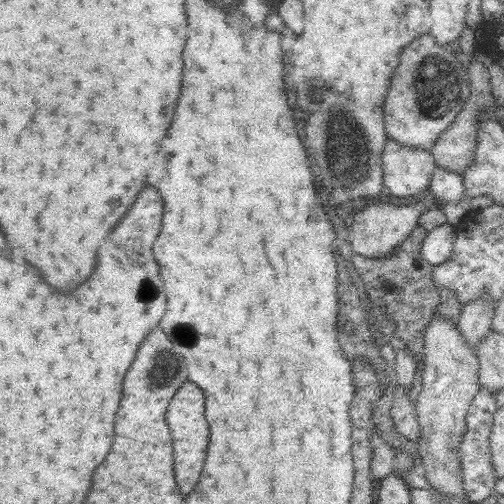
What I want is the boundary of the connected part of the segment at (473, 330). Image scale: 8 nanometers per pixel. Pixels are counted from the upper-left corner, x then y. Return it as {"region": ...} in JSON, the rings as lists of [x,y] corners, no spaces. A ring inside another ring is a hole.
{"region":[[[487,294],[461,308],[457,328],[461,336],[467,340],[467,344],[473,348],[473,352],[477,352],[481,340],[489,338],[489,334],[493,332],[491,330],[493,314],[495,314],[495,302],[487,298]]]}

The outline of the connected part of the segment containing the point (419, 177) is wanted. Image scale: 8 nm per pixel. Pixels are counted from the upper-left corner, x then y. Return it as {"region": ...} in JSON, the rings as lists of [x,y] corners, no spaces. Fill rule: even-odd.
{"region":[[[389,138],[381,154],[381,166],[385,194],[405,200],[425,194],[435,170],[433,154],[429,150],[403,148]]]}

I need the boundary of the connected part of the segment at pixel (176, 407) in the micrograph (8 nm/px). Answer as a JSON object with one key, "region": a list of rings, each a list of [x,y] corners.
{"region":[[[185,380],[181,388],[175,392],[171,398],[167,412],[165,412],[165,422],[169,426],[169,434],[173,440],[173,470],[175,470],[175,482],[179,486],[181,496],[185,496],[195,484],[197,476],[203,466],[205,458],[205,446],[207,446],[207,422],[203,420],[203,394],[201,390]]]}

